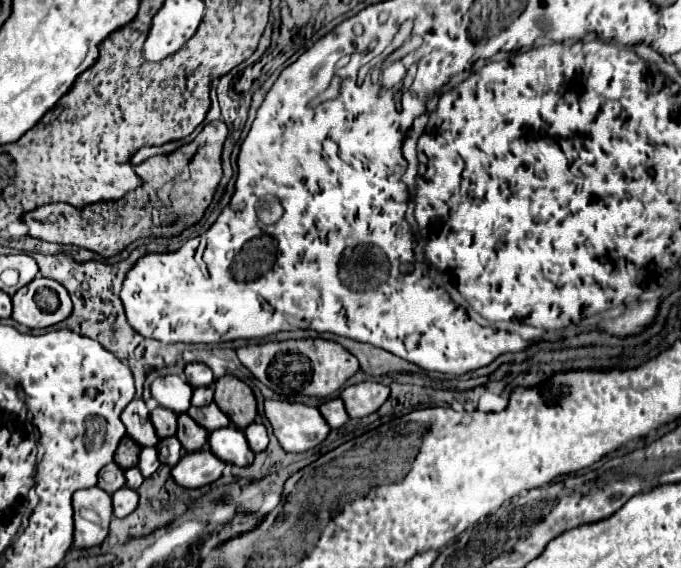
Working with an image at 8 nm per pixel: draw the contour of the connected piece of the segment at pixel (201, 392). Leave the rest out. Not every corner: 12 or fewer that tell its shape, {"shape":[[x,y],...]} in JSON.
{"shape":[[213,386],[193,390],[193,406],[213,402]]}

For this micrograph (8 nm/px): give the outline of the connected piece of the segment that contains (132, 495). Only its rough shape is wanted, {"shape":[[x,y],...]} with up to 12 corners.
{"shape":[[121,488],[113,498],[113,514],[129,516],[137,508],[137,492]]}

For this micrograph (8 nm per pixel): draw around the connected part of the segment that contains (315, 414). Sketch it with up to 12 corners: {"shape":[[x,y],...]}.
{"shape":[[265,400],[287,452],[321,444],[329,424],[313,406]]}

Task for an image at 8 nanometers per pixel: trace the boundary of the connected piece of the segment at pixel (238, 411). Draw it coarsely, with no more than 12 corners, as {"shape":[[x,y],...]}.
{"shape":[[235,376],[215,382],[215,404],[239,430],[255,422],[257,400]]}

